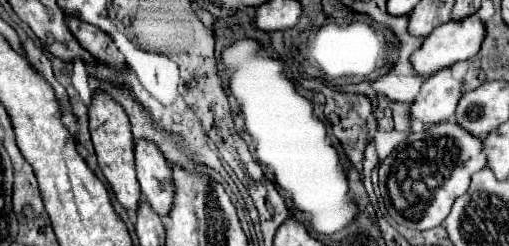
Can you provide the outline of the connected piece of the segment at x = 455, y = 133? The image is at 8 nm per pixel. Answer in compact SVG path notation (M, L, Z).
M455 122L411 132L379 166L379 190L389 216L407 228L429 230L449 216L453 202L467 192L475 172L487 166L483 138L463 130Z

